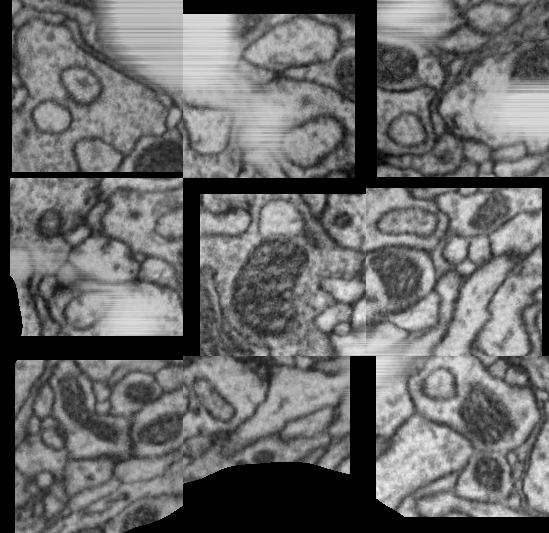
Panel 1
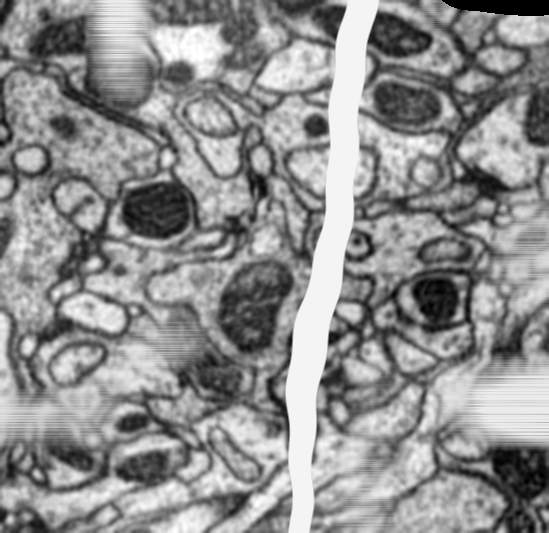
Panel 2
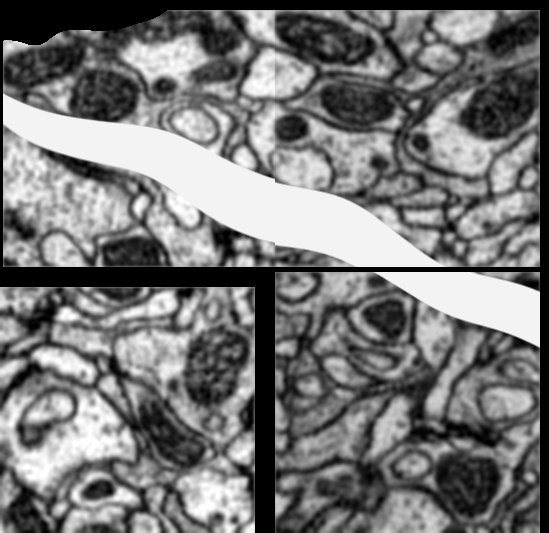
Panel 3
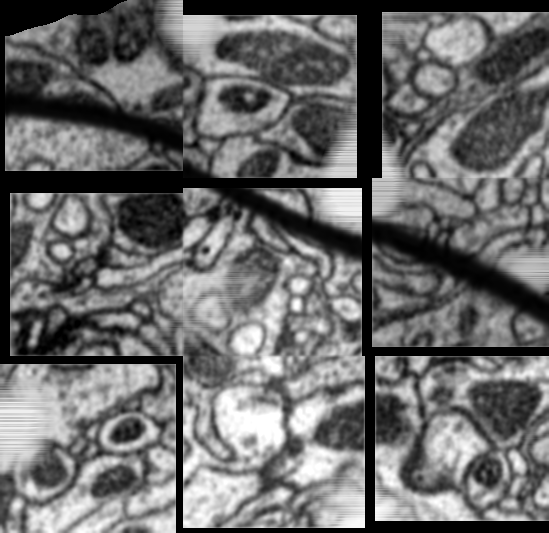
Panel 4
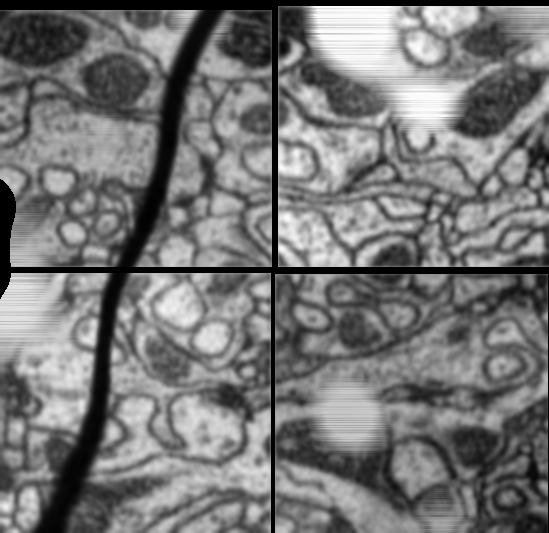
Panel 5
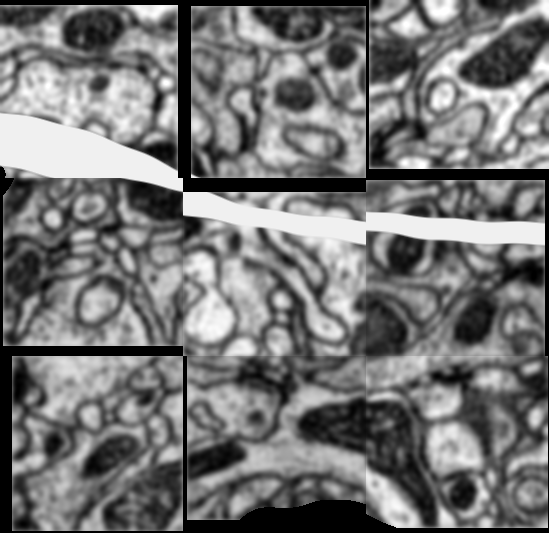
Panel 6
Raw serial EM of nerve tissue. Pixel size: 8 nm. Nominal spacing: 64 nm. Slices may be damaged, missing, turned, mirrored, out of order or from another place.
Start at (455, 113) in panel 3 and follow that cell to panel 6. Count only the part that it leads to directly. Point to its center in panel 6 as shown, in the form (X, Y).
(504, 67)

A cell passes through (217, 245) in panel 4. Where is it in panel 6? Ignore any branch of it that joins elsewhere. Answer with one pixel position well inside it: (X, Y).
(201, 267)

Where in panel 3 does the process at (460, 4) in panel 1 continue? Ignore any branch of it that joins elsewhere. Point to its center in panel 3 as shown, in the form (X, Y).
(411, 21)

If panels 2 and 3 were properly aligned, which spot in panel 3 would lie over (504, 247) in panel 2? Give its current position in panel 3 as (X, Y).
(463, 236)

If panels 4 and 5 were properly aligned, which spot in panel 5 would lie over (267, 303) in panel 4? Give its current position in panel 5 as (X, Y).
(238, 307)

